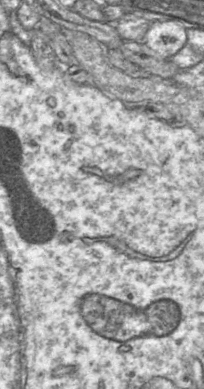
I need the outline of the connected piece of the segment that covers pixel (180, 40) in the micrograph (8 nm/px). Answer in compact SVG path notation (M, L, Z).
M153 21L142 42L164 59L187 44L186 28L174 21Z

